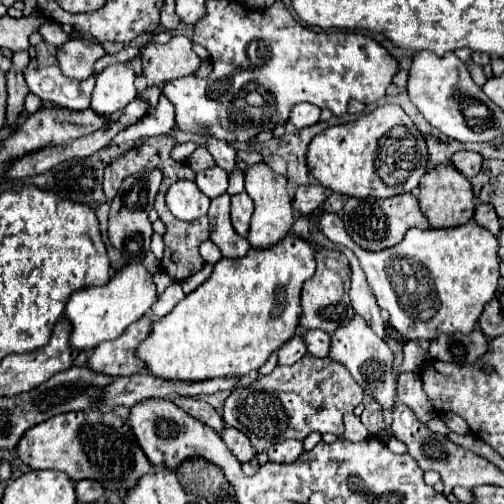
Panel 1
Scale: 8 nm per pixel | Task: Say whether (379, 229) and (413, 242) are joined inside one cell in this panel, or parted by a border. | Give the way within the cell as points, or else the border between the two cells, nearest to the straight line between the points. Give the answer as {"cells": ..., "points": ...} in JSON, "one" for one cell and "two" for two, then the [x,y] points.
{"cells":"two","points":[[340,214],[348,235],[360,247],[368,251],[381,251],[401,243],[406,231],[412,227],[419,227],[423,230],[430,227]]}

